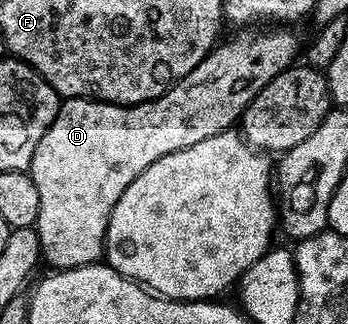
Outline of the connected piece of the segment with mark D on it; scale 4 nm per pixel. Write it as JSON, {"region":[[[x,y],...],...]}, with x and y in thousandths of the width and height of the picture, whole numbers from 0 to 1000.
{"region":[[[787,80],[779,90],[779,99],[753,99],[764,93],[695,93],[672,105],[684,111],[667,114],[652,136],[647,130],[629,133],[580,182],[575,204],[563,204],[517,253],[497,259],[471,293],[445,309],[428,309],[411,321],[359,324],[307,321],[256,302],[190,302],[170,318],[161,364],[144,398],[126,414],[126,426],[115,426],[115,438],[103,451],[103,475],[92,475],[92,500],[80,522],[86,546],[103,562],[103,590],[115,596],[115,660],[103,701],[121,762],[121,802],[129,812],[144,812],[141,824],[147,830],[227,827],[230,821],[284,812],[305,772],[305,713],[310,710],[310,673],[322,660],[322,636],[333,636],[333,623],[345,623],[345,599],[356,599],[356,586],[368,586],[368,574],[379,574],[379,549],[414,537],[414,525],[425,525],[425,512],[437,512],[437,500],[448,500],[471,475],[494,475],[506,463],[563,451],[563,438],[586,438],[586,426],[609,426],[609,414],[652,404],[670,386],[661,380],[670,370],[675,380],[693,361],[695,343],[724,315],[724,302],[736,302],[736,290],[747,290],[747,278],[759,265],[770,265],[770,253],[782,253],[782,241],[793,241],[793,228],[805,228],[816,213],[848,194],[845,170],[856,160],[853,105],[830,99],[836,90],[822,80]]]}

